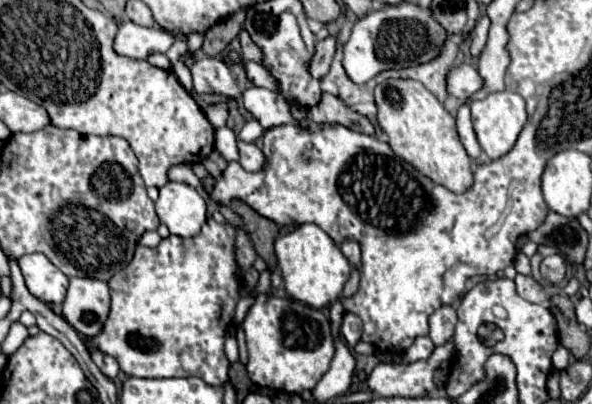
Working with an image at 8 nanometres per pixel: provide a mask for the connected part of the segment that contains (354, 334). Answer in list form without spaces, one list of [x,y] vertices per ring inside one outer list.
[[[345,313],[341,323],[341,335],[349,347],[355,347],[355,343],[361,339],[361,319],[355,313]]]

